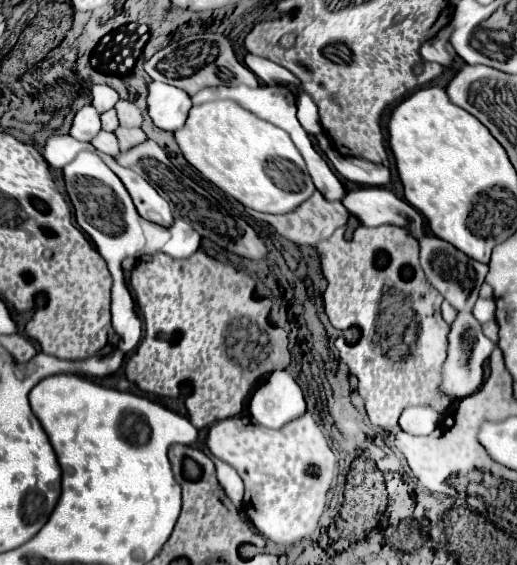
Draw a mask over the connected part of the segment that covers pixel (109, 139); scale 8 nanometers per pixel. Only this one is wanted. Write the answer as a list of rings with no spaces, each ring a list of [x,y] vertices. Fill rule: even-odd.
[[[102,129],[102,131],[98,133],[98,137],[94,137],[92,145],[94,145],[98,151],[102,151],[102,153],[108,153],[108,155],[114,155],[114,157],[120,153],[118,139],[116,139],[114,131],[104,131],[104,129]]]

